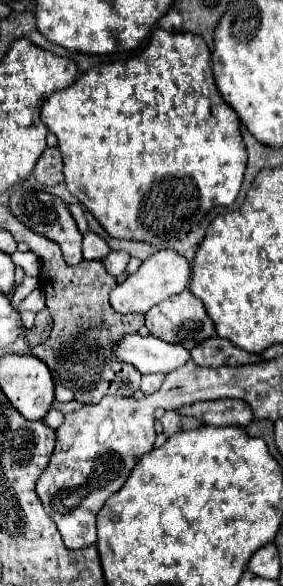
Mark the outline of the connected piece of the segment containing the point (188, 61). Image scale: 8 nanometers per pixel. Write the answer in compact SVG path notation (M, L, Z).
M158 27L150 35L148 45L138 55L134 55L126 61L104 63L104 65L92 67L80 79L76 79L70 87L50 95L44 101L40 115L42 115L44 125L58 137L58 149L64 159L64 175L66 175L64 183L68 185L68 191L74 197L78 197L78 201L96 217L96 221L104 227L104 231L110 237L144 241L150 245L164 245L174 237L186 235L192 229L192 225L200 223L204 219L204 215L210 209L214 209L216 205L232 205L240 191L244 169L246 169L246 159L248 159L246 147L244 147L242 135L240 135L240 119L238 119L236 111L220 97L220 93L216 89L216 83L212 77L212 67L210 67L210 49L204 43L204 39L200 39L200 35L174 33L174 31L166 31L166 29Z

